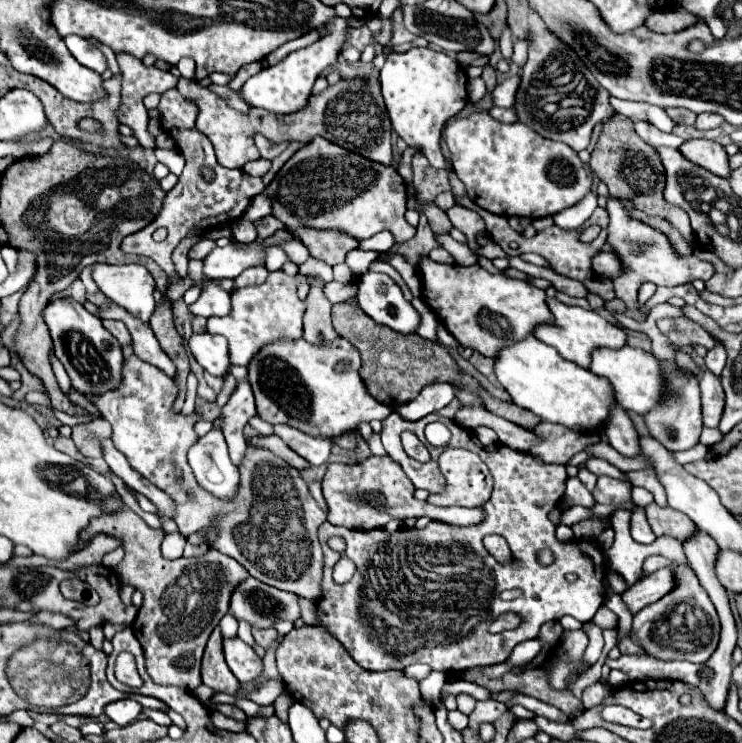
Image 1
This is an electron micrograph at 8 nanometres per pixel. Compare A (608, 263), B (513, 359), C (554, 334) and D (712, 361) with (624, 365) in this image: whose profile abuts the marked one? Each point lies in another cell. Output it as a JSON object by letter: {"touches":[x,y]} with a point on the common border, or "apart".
{"A":"apart","B":{"touches":[608,383]},"C":{"touches":[601,347]},"D":"apart"}

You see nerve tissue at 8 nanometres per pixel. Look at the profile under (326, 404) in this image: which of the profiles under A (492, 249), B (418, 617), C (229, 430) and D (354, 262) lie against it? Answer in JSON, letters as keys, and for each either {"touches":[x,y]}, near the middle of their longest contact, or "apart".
{"A":"apart","B":{"touches":[388,415]},"C":{"touches":[253,396]},"D":"apart"}

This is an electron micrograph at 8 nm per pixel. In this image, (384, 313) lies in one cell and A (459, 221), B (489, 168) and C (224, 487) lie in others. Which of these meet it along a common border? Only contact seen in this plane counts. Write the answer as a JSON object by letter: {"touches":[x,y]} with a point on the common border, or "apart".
{"A":"apart","B":"apart","C":"apart"}

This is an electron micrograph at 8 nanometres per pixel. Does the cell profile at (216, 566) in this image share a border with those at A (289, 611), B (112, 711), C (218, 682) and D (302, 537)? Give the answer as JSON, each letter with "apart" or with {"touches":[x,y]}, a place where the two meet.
{"A":{"touches":[235,590]},"B":"apart","C":{"touches":[203,653]},"D":{"touches":[233,558]}}

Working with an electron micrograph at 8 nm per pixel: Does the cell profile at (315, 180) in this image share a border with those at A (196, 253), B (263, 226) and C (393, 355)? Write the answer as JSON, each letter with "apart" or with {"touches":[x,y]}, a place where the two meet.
{"A":"apart","B":{"touches":[280,221]},"C":"apart"}

